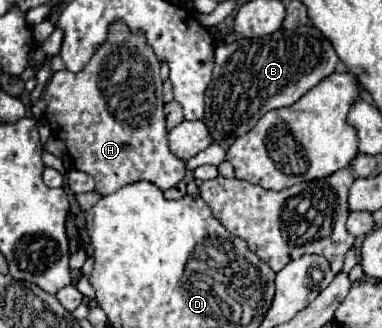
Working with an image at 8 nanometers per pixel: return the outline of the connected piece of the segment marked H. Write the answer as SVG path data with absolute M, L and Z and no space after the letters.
M114 23L108 31L106 43L94 53L86 69L80 73L58 71L50 77L44 89L44 101L48 105L46 113L50 117L48 123L52 127L52 135L66 143L74 167L94 177L98 195L110 195L120 187L138 181L150 181L158 189L166 191L184 179L186 163L174 157L168 149L158 59L146 45L142 33L132 33L124 23Z

